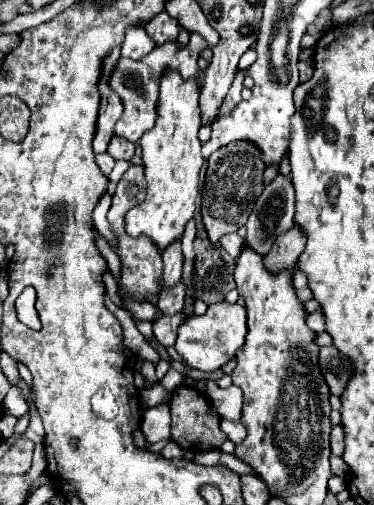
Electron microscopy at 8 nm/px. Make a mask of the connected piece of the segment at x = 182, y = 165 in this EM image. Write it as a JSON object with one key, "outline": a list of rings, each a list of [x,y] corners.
{"outline":[[[167,72],[161,80],[159,94],[159,118],[153,130],[141,136],[143,166],[147,180],[147,196],[141,204],[125,214],[127,236],[147,236],[157,244],[157,250],[165,250],[169,244],[183,236],[185,224],[193,218],[197,198],[197,178],[203,166],[201,142],[197,132],[201,128],[199,110],[199,84],[195,80],[183,80],[177,72]]]}

